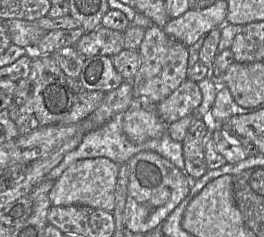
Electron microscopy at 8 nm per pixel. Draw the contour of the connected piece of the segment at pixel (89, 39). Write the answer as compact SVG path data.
M99 26L81 36L74 48L85 58L93 56L112 57L123 48L123 32Z

